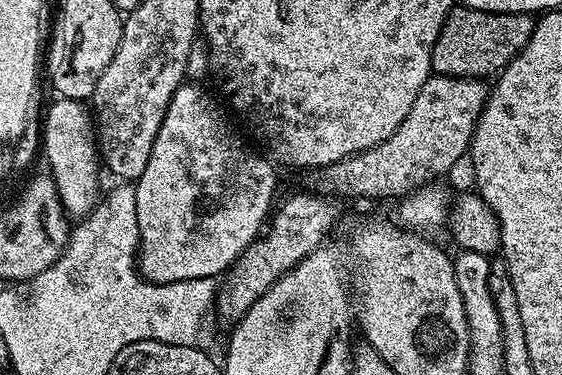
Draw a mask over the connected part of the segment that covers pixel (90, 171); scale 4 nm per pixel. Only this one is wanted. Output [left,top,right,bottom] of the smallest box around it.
[44,97,100,216]

